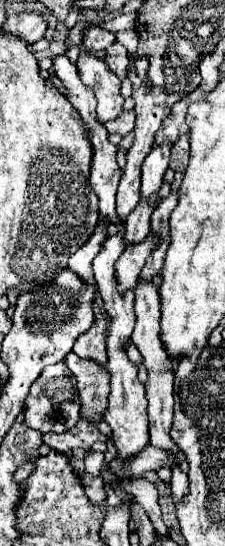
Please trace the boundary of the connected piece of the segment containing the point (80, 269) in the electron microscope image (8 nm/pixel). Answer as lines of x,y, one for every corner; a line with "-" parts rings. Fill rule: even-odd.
101,217
99,219
99,225
95,229
95,233
89,237
89,241
69,257
67,261
67,269
75,271
75,275
85,283
85,285
95,285
95,279
93,279
93,273
91,273
91,263
93,259
99,255
99,249
103,247
103,241
107,239
107,219

